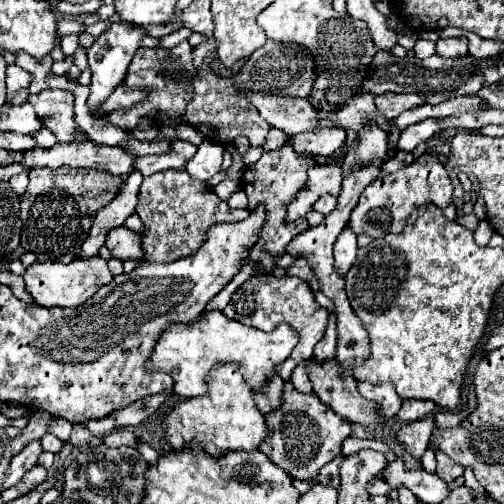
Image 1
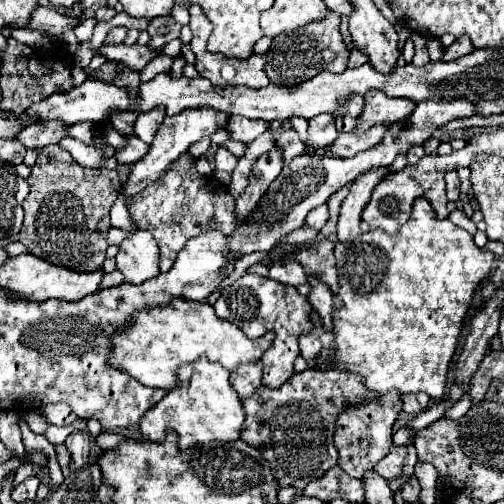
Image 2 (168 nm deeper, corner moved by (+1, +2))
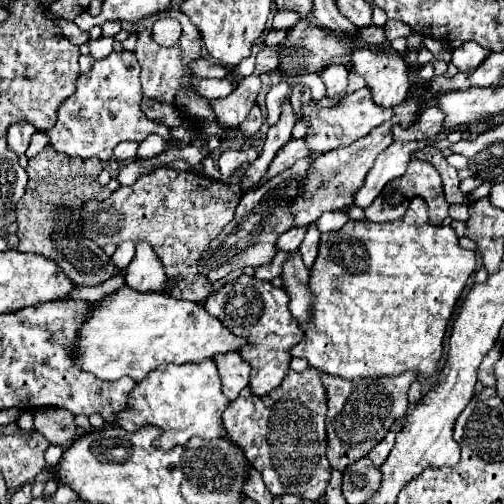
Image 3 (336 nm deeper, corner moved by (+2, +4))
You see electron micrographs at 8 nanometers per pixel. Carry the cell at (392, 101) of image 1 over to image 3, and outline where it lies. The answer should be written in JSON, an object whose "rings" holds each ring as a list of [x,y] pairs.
{"rings":[[[361,88],[353,94],[345,94],[339,100],[339,104],[333,108],[319,108],[311,100],[309,104],[303,106],[303,120],[309,122],[309,130],[305,134],[305,140],[307,140],[307,146],[311,152],[329,152],[329,150],[335,150],[339,146],[353,144],[355,140],[363,138],[379,124],[391,120],[391,116],[393,116],[391,108],[381,108],[371,100],[369,88]]]}

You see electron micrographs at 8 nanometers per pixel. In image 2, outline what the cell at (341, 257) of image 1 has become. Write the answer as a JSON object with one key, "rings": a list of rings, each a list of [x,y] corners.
{"rings":[[[376,168],[356,178],[356,182],[352,184],[340,208],[340,218],[338,218],[338,240],[340,242],[346,242],[348,238],[354,238],[360,234],[360,228],[358,228],[360,212],[370,200],[370,192],[384,176],[386,176],[386,168]]]}

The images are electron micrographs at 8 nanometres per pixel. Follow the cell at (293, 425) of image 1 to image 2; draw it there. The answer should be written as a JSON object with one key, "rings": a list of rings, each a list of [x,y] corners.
{"rings":[[[306,370],[294,374],[280,388],[260,388],[252,398],[244,400],[246,422],[242,440],[258,448],[270,462],[280,486],[294,486],[298,492],[328,468],[336,466],[338,452],[334,448],[336,416],[346,406],[358,406],[378,400],[380,394],[364,388],[362,378],[346,370]]]}

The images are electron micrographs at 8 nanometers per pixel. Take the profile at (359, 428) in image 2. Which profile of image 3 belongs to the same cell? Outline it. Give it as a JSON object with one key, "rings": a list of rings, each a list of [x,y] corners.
{"rings":[[[417,372],[401,376],[371,378],[371,380],[343,380],[339,376],[321,374],[321,384],[327,390],[327,456],[335,470],[345,470],[353,460],[367,456],[367,452],[385,438],[397,418],[407,412],[407,390],[417,380]]]}

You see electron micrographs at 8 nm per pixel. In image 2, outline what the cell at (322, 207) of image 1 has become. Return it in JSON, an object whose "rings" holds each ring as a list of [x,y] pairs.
{"rings":[[[322,204],[322,206],[316,206],[314,210],[310,210],[310,214],[306,216],[306,224],[316,228],[316,230],[322,230],[324,224],[328,222],[328,206]]]}

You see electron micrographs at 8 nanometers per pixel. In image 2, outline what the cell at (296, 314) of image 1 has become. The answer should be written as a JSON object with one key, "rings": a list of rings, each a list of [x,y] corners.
{"rings":[[[246,272],[234,284],[222,290],[222,296],[214,304],[214,310],[220,318],[230,320],[238,328],[242,328],[248,338],[258,338],[274,330],[276,338],[270,350],[266,350],[262,356],[262,366],[264,366],[262,384],[268,388],[278,388],[290,380],[290,376],[294,374],[294,360],[300,356],[298,338],[314,328],[314,324],[310,322],[312,306],[306,296],[302,296],[294,286],[286,286],[270,278]]]}

